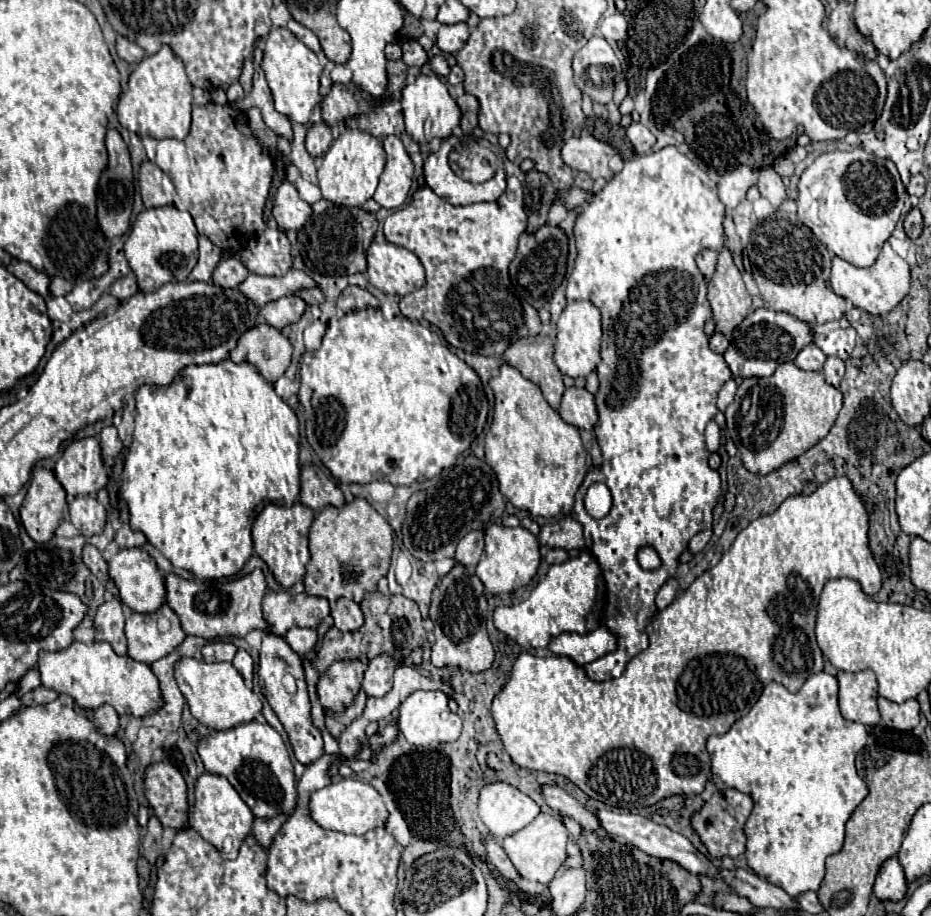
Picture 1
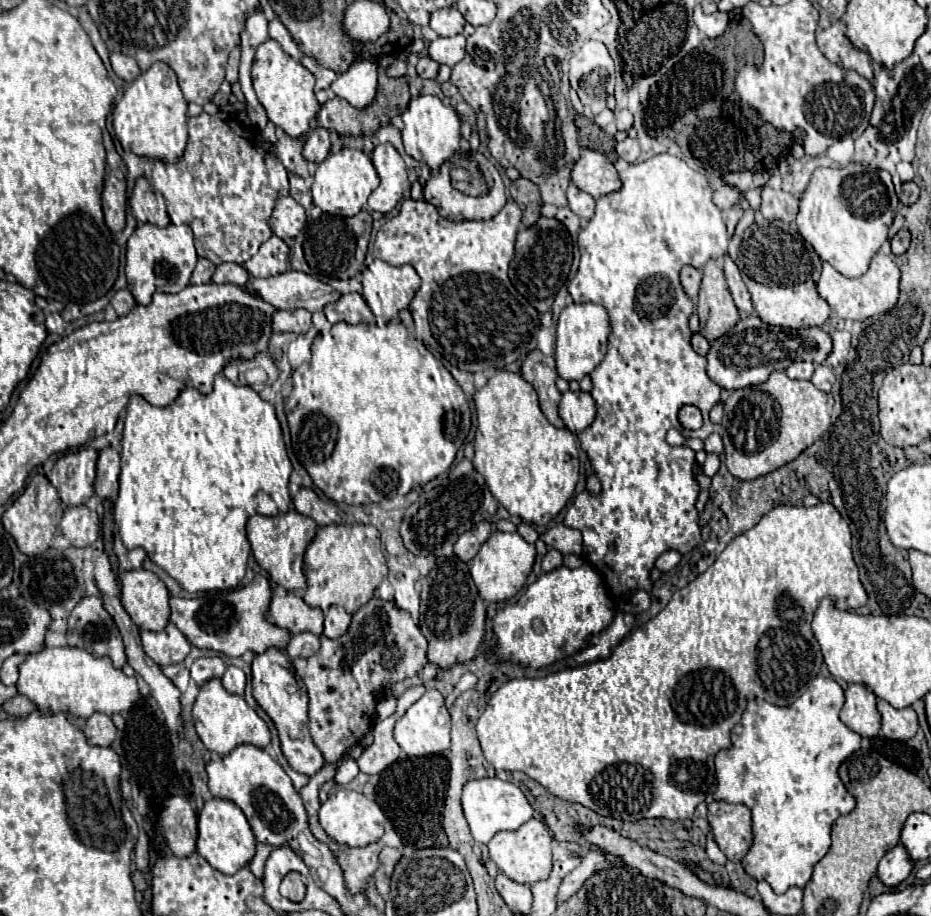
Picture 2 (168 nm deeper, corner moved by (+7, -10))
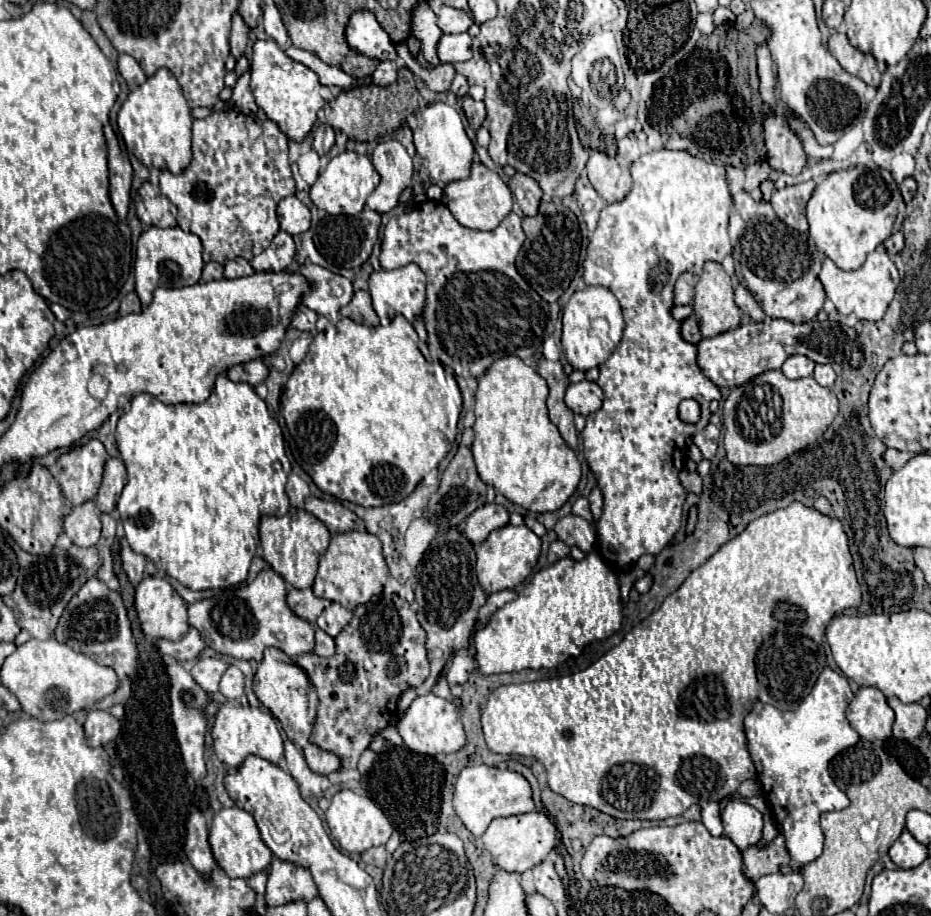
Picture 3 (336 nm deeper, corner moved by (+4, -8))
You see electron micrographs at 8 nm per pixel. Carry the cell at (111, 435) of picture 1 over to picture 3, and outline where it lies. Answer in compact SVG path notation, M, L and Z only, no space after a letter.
M109 458L105 464L105 472L103 472L103 482L99 486L99 494L95 498L95 504L101 512L113 512L121 490L127 482L127 470L125 464L119 458Z

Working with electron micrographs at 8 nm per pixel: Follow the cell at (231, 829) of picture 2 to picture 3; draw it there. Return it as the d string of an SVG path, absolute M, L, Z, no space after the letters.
M237 806L223 808L215 814L211 830L209 830L209 842L211 842L217 864L225 870L225 874L229 878L245 878L247 880L253 874L267 872L271 866L273 854L265 846L265 842L259 834L259 828L255 824L255 818Z

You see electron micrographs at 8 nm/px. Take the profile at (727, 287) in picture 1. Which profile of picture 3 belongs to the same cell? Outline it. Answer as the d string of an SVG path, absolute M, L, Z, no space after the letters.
M707 262L703 266L703 274L695 286L693 318L703 338L735 330L741 322L741 310L733 300L731 278L717 262Z

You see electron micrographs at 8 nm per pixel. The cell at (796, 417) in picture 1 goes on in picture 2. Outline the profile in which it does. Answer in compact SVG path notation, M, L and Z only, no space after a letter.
M772 372L768 382L764 384L734 390L730 398L724 402L722 428L718 426L718 434L722 436L722 442L724 442L726 466L730 474L734 474L740 480L756 480L792 462L794 458L798 458L800 452L804 452L804 448L820 440L820 436L830 428L832 406L834 406L834 400L830 394L818 390L808 380L792 380L784 372Z

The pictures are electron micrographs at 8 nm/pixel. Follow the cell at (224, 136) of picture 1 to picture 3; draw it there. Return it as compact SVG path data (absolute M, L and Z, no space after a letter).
M215 110L207 118L193 120L191 166L179 176L173 176L167 170L163 170L161 192L169 198L171 204L177 206L179 228L185 232L197 234L201 238L205 262L213 260L213 262L225 264L237 256L245 260L253 260L271 244L271 240L279 232L279 222L281 222L281 230L293 236L309 230L311 226L309 208L303 202L299 202L297 196L291 196L295 194L295 180L291 176L291 166L287 158L287 140L289 138L277 128L275 122L261 120L253 114L251 116L239 114L239 112L235 114L235 110Z

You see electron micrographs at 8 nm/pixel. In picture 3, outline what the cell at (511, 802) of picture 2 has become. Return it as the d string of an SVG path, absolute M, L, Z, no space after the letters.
M467 766L457 776L453 792L453 808L455 814L461 818L461 822L475 836L481 836L493 818L533 812L535 804L531 798L531 786L523 774L515 770L499 770L495 766Z

